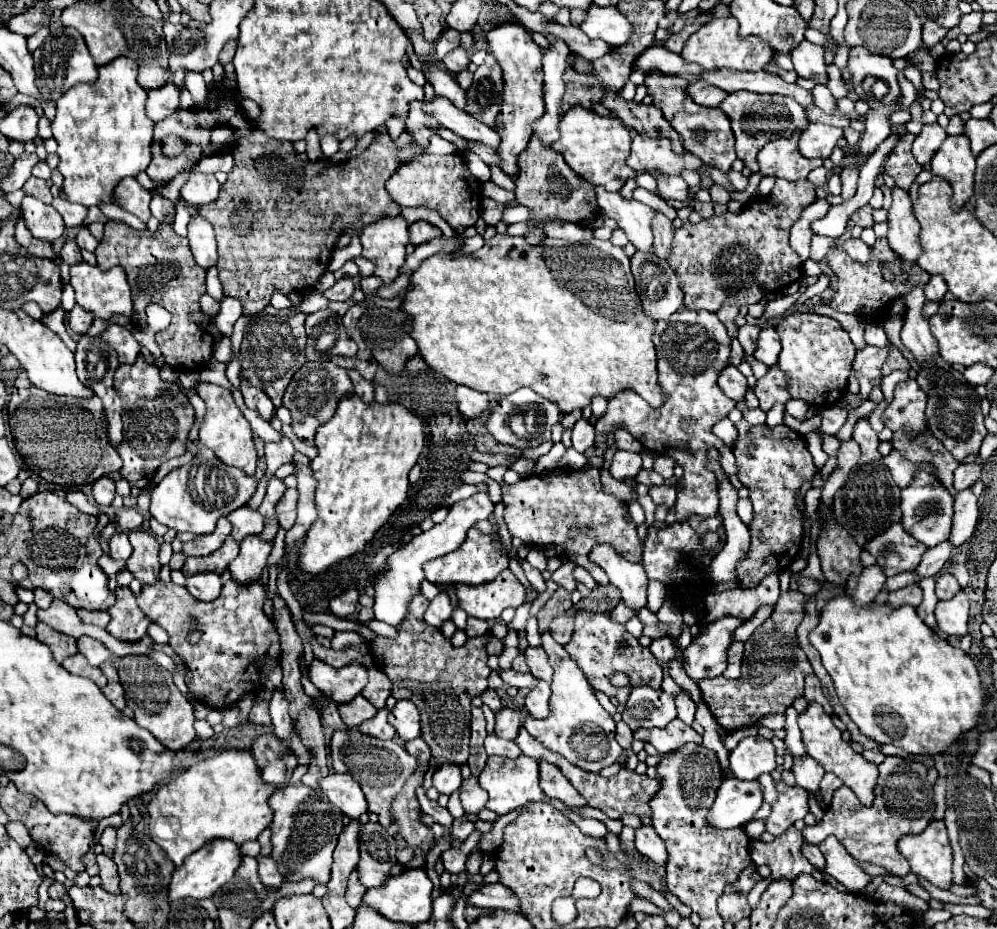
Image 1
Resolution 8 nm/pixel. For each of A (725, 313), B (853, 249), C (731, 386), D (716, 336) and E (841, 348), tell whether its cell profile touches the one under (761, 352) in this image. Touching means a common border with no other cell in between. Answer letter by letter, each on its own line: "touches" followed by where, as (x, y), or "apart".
A: apart
B: apart
C: apart
D: apart
E: touches (780, 342)

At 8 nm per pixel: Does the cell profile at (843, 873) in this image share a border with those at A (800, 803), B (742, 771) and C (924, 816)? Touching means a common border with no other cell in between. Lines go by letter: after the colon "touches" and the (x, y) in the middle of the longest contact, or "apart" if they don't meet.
A: apart
B: apart
C: touches (842, 844)

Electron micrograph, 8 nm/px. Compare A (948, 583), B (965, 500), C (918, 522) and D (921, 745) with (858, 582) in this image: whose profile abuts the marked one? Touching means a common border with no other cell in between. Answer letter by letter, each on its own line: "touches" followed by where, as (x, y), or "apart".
A: apart
B: apart
C: apart
D: touches (855, 602)

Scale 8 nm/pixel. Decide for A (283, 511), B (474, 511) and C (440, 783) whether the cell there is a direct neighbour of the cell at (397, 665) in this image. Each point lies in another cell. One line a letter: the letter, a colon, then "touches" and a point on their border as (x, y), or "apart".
A: apart
B: touches (408, 608)
C: touches (449, 762)

